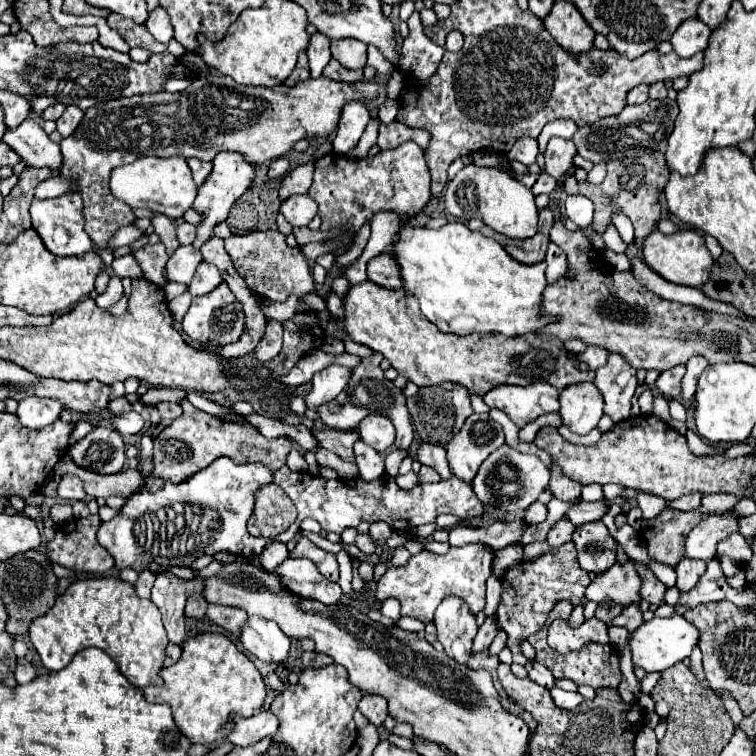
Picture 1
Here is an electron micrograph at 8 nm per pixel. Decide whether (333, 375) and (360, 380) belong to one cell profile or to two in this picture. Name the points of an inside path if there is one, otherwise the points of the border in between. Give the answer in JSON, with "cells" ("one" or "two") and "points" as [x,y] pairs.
{"cells":"two","points":[[317,410],[321,408],[321,405],[326,405],[329,401],[333,401],[335,397],[339,396],[339,393],[347,386],[352,370]]}

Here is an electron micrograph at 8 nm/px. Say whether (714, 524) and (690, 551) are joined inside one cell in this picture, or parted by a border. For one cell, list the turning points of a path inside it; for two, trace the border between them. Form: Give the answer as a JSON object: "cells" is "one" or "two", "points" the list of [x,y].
{"cells":"one","points":[[699,537]]}

